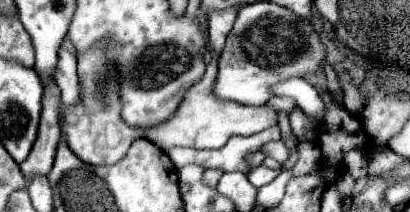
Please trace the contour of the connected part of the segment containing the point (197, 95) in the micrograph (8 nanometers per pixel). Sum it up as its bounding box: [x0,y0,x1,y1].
[144,52,276,150]

